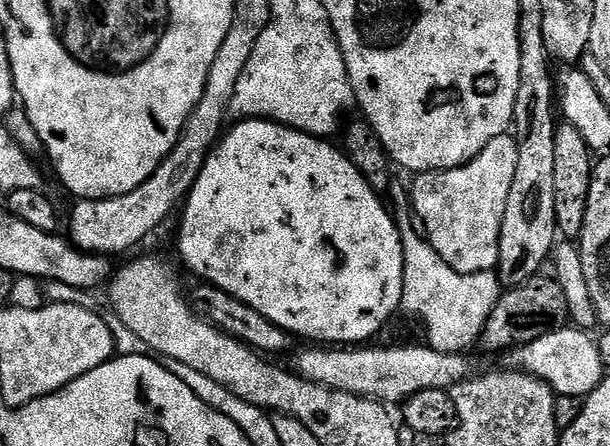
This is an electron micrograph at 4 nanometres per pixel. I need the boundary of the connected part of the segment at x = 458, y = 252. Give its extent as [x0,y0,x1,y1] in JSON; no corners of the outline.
[412,133,517,273]

